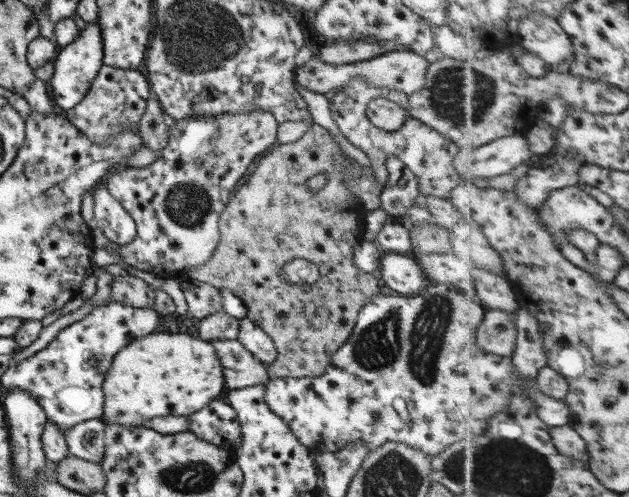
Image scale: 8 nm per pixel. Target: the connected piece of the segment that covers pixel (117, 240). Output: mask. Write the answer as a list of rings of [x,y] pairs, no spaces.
[[[97,185],[92,191],[93,220],[110,242],[120,245],[130,243],[135,236],[135,223],[127,211],[116,201],[105,186]]]

